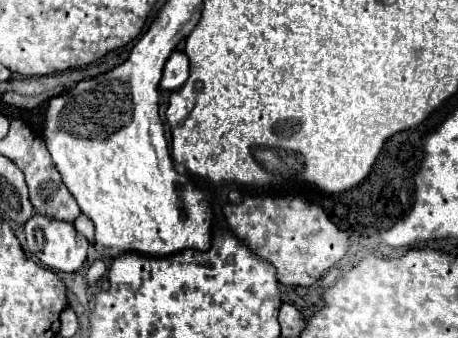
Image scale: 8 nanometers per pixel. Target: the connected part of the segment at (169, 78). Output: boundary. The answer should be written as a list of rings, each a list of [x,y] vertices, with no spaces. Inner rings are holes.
[[[173,51],[171,57],[165,63],[163,69],[163,79],[161,79],[161,89],[179,89],[189,77],[189,59],[181,51]]]

